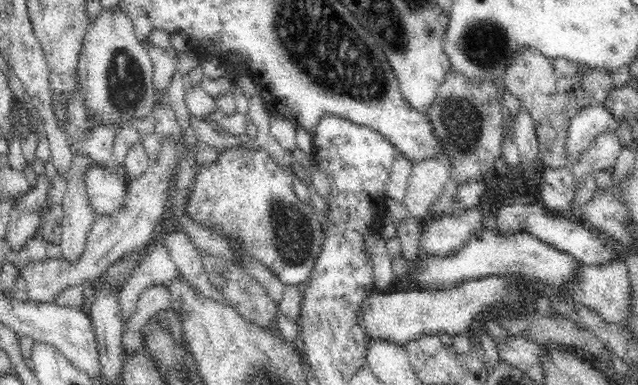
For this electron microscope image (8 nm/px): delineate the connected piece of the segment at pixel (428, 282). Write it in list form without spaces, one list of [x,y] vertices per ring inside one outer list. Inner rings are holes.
[[[479,228],[471,232],[471,237],[459,248],[456,254],[440,258],[429,256],[409,266],[409,274],[405,276],[407,290],[436,293],[464,285],[472,280],[490,276],[503,277],[514,274],[519,277],[534,278],[543,284],[552,284],[556,288],[565,286],[577,268],[583,266],[569,254],[556,250],[553,246],[542,242],[527,232],[503,234],[497,230]]]

